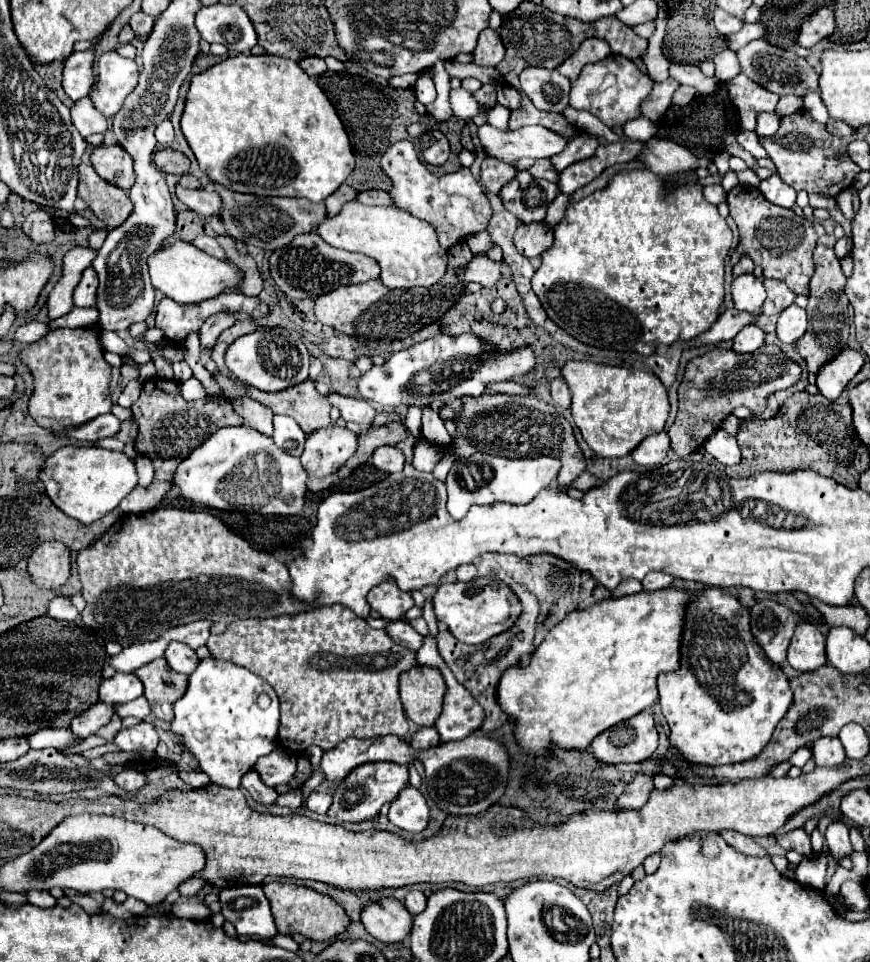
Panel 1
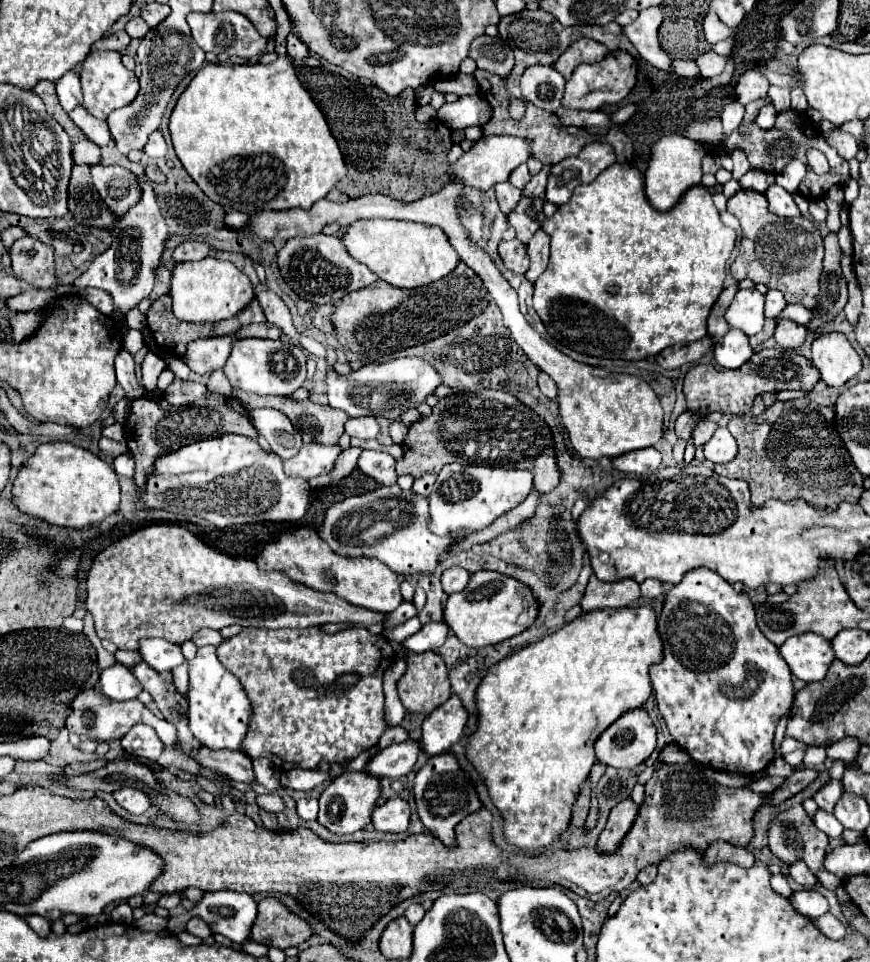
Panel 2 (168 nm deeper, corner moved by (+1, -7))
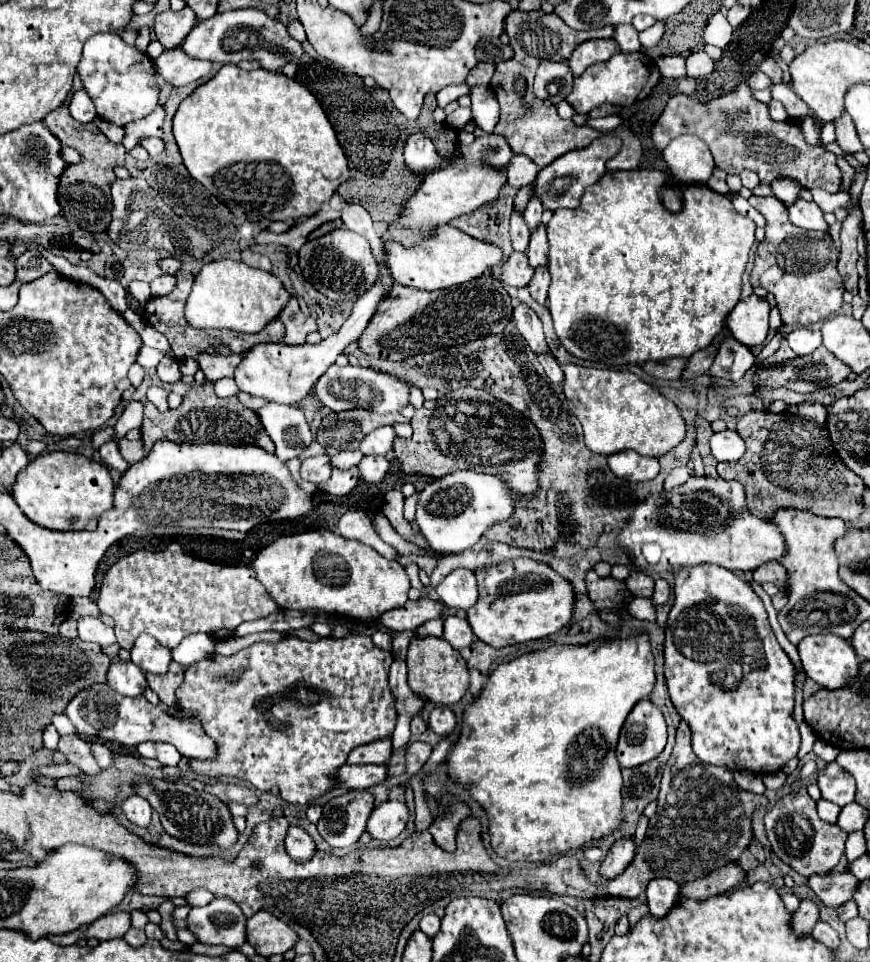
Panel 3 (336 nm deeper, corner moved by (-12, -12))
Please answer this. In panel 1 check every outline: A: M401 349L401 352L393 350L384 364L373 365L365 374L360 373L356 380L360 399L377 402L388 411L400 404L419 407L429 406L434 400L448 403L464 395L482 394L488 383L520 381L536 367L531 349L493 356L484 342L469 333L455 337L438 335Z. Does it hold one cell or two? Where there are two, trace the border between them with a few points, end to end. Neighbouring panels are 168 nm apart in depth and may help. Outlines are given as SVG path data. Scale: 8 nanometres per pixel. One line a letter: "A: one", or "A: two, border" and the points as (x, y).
A: one

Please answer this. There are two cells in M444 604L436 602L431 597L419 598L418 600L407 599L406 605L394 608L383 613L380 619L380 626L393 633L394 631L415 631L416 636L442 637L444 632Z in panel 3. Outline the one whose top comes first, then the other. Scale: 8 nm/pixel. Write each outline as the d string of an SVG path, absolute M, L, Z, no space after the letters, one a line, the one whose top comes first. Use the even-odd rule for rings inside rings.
M431 597L418 600L407 599L406 605L383 613L380 626L393 633L394 631L416 631L422 624L436 618L444 619L444 604Z
M436 618L422 624L418 630L414 632L416 636L435 636L442 637L444 632L444 619Z

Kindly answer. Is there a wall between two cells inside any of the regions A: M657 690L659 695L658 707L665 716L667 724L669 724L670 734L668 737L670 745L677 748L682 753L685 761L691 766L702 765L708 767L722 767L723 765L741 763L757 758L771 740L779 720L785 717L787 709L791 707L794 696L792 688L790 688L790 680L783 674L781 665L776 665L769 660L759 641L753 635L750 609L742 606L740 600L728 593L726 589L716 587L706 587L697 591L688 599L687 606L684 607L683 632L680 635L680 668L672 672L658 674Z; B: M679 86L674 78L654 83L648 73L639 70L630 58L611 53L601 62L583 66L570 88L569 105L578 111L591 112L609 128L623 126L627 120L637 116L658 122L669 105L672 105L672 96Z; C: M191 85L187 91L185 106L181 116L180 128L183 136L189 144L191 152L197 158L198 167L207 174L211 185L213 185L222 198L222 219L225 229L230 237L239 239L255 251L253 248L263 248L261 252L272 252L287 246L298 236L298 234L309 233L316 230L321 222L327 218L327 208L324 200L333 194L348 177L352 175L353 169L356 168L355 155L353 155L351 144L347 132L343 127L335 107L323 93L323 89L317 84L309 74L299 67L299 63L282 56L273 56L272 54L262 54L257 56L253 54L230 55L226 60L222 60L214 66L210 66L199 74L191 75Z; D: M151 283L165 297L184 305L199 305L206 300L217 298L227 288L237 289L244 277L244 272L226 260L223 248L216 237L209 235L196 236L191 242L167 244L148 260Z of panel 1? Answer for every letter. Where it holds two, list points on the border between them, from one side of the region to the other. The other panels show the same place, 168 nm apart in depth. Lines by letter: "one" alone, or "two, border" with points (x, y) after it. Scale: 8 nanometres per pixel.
A: one
B: two, border (654, 83), (651, 86), (650, 92), (639, 106), (639, 112), (642, 115)
C: two, border (214, 186), (219, 184), (235, 192), (256, 196), (293, 196), (313, 202), (323, 201)
D: two, border (189, 242), (198, 249), (225, 260)

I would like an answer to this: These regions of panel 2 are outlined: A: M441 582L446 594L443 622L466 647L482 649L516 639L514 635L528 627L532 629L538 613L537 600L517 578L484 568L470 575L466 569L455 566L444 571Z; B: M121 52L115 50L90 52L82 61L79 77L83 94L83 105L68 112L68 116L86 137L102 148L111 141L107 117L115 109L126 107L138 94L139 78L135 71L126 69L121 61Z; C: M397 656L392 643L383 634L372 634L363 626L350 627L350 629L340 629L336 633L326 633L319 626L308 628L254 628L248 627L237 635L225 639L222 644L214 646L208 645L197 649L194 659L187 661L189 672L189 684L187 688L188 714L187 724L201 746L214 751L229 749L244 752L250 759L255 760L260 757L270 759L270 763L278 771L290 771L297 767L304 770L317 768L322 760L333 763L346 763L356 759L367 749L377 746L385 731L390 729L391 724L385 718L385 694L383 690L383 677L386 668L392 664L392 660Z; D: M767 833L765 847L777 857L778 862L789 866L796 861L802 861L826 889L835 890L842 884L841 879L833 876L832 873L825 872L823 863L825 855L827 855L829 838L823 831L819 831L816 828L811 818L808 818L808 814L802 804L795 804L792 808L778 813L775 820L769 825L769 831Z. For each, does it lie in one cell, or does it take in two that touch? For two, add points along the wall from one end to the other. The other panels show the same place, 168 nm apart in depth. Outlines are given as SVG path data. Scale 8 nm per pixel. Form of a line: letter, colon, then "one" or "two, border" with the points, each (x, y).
A: two, border (471, 575), (464, 588), (446, 596)
B: two, border (83, 105), (97, 118), (106, 120)
C: two, border (216, 646), (217, 658), (237, 677), (252, 708), (249, 728), (241, 743), (243, 751)
D: one

